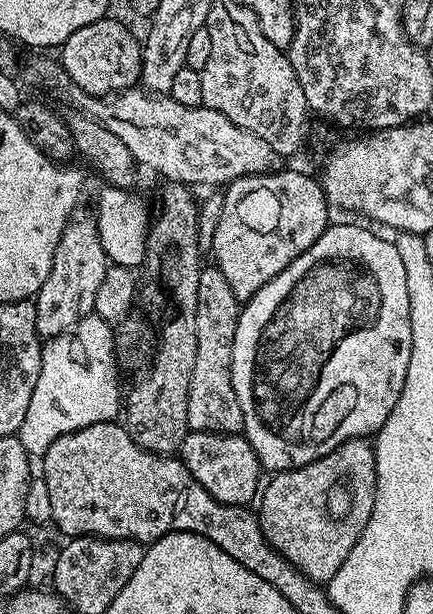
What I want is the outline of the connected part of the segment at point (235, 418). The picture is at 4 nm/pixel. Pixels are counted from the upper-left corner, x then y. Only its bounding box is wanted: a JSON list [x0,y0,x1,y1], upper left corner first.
[187,266,244,436]

